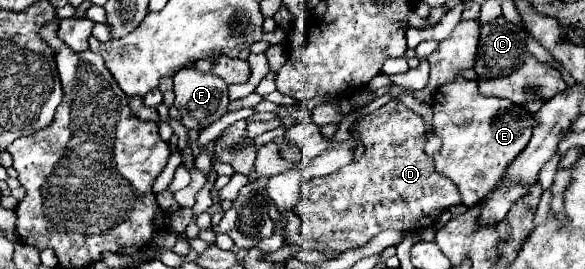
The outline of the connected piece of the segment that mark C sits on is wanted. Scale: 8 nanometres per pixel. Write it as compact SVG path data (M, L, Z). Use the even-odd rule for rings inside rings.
M503 16L497 18L493 24L487 24L487 26L481 28L481 40L479 40L475 72L477 72L479 92L483 96L507 98L517 106L527 104L525 110L531 112L531 114L535 114L541 108L541 104L545 104L545 100L549 100L549 96L561 94L567 88L567 84L563 82L559 72L555 72L547 64L541 64L539 60L535 60L527 52L525 32L515 24L509 24ZM527 88L533 88L541 96L541 100L529 100L527 94L525 94Z

